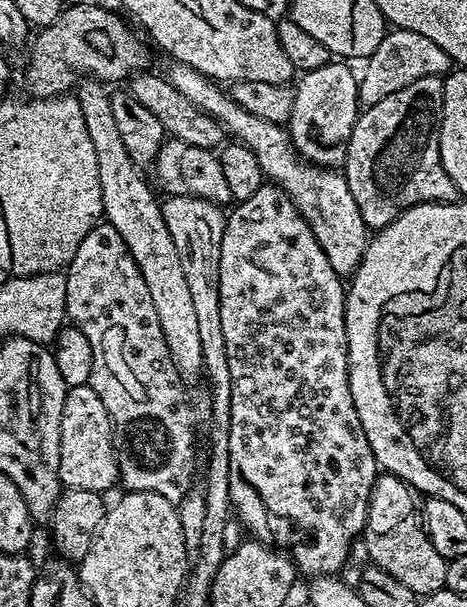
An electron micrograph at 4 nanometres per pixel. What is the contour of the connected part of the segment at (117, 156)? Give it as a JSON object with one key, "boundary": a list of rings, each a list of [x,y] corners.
{"boundary":[[[88,76],[80,79],[75,87],[87,134],[91,136],[91,144],[95,144],[103,218],[108,226],[119,232],[119,236],[123,236],[123,244],[127,244],[143,276],[143,284],[147,284],[147,292],[151,292],[151,304],[155,304],[155,316],[159,316],[159,328],[163,328],[169,355],[178,374],[186,383],[193,382],[203,370],[203,347],[199,345],[199,323],[187,276],[183,272],[183,260],[179,260],[179,248],[175,248],[175,240],[171,240],[171,232],[167,232],[167,220],[163,220],[159,198],[153,195],[154,187],[151,182],[149,187],[148,180],[141,175],[144,174],[142,167],[127,156],[127,148],[111,113],[109,95],[110,91],[102,83]]]}

